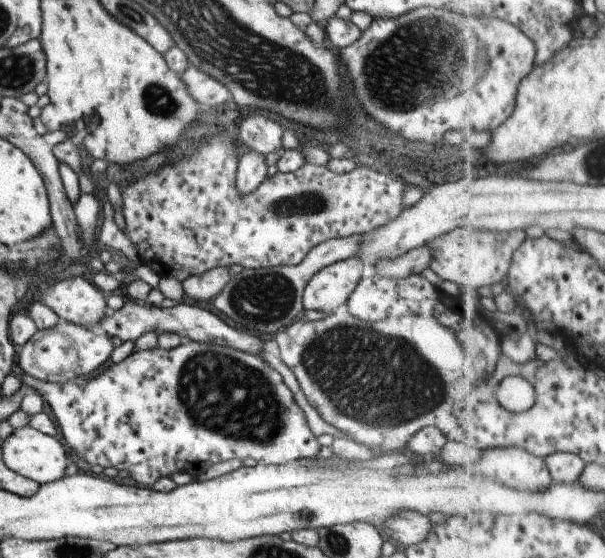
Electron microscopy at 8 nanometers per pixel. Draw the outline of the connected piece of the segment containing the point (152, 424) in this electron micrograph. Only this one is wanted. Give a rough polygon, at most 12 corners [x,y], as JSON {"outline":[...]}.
{"outline":[[183,339],[81,386],[21,375],[90,467],[320,449],[258,356]]}

